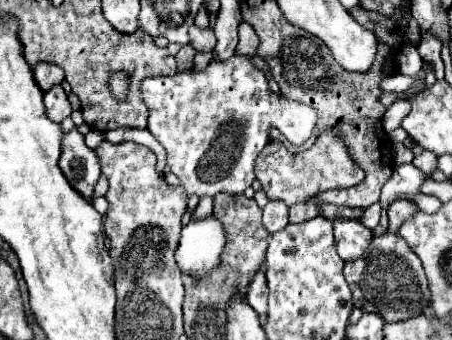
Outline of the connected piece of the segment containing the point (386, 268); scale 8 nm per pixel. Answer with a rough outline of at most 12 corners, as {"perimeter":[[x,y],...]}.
{"perimeter":[[384,232],[346,262],[354,306],[386,322],[430,300],[422,262]]}

